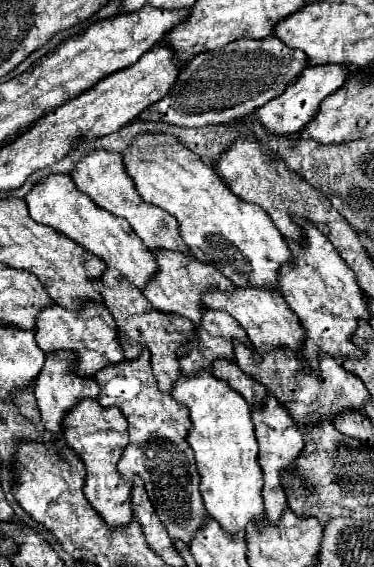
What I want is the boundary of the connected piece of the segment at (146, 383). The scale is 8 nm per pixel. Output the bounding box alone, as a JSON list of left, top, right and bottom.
[97,349,205,543]

